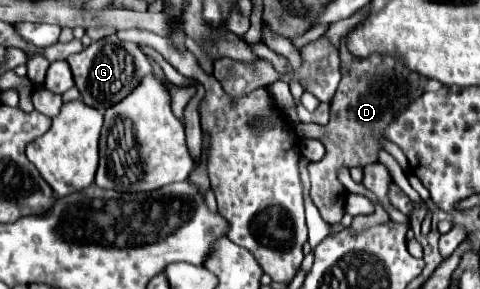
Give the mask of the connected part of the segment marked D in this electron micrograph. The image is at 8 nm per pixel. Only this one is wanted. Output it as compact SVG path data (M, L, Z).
M344 38L340 40L340 58L342 58L342 82L340 82L340 86L338 86L338 90L332 98L332 104L330 104L330 122L326 126L318 126L318 128L314 128L314 124L298 124L296 126L296 134L300 138L316 138L326 146L326 156L320 162L310 162L308 172L310 172L310 182L312 182L312 188L310 188L312 202L316 204L316 208L320 210L320 216L328 224L336 224L336 222L342 220L344 204L346 204L346 196L348 196L348 190L338 180L338 170L342 166L346 166L346 168L354 168L354 166L364 168L368 164L378 162L378 152L382 150L382 140L386 140L388 124L402 110L406 110L408 104L412 104L418 96L424 94L424 86L428 82L426 76L420 76L418 72L410 70L402 62L402 58L398 58L394 54L392 56L390 54L370 54L368 58L354 56L346 48Z

